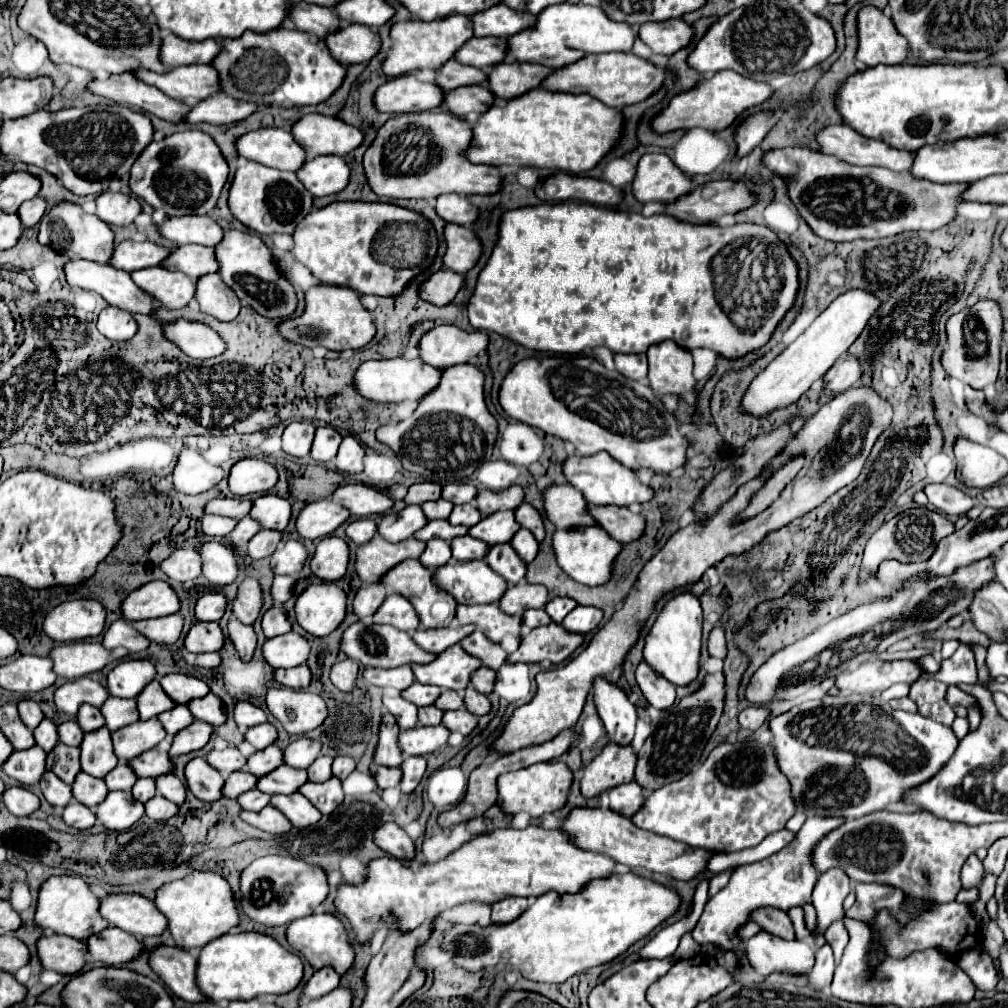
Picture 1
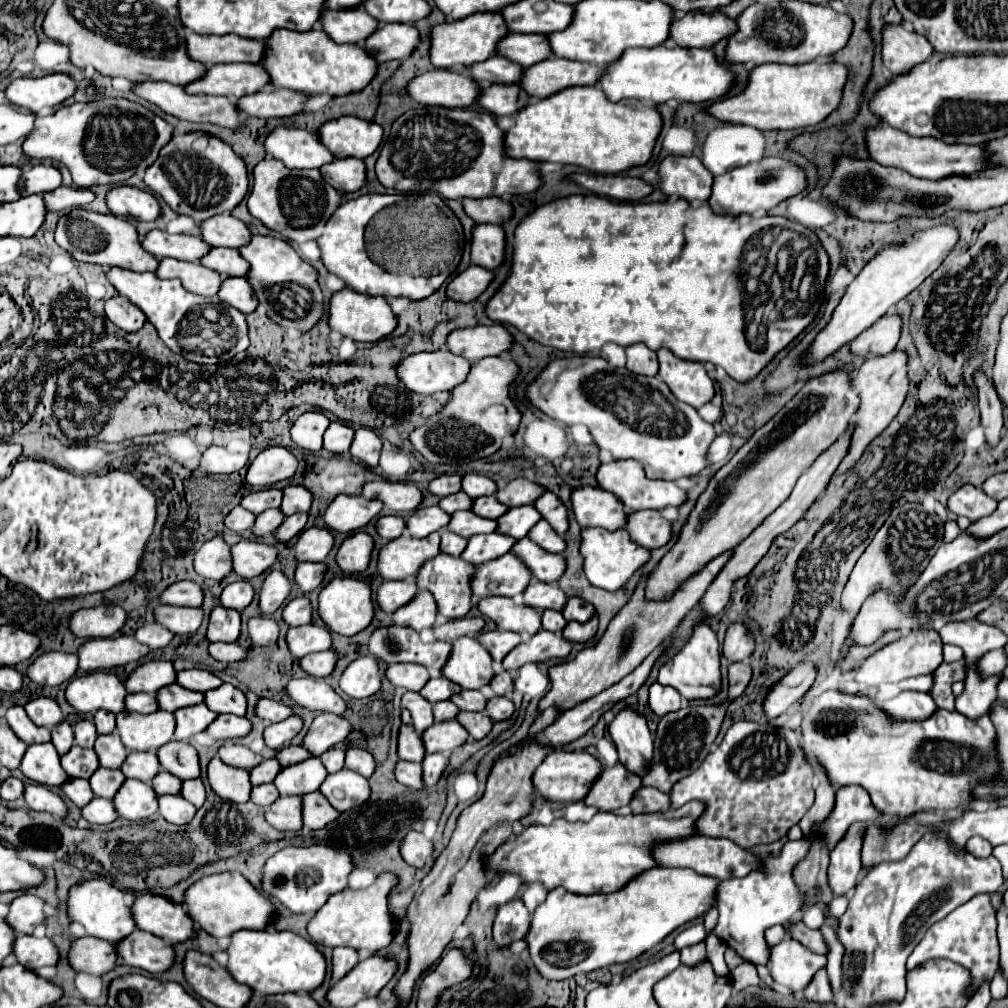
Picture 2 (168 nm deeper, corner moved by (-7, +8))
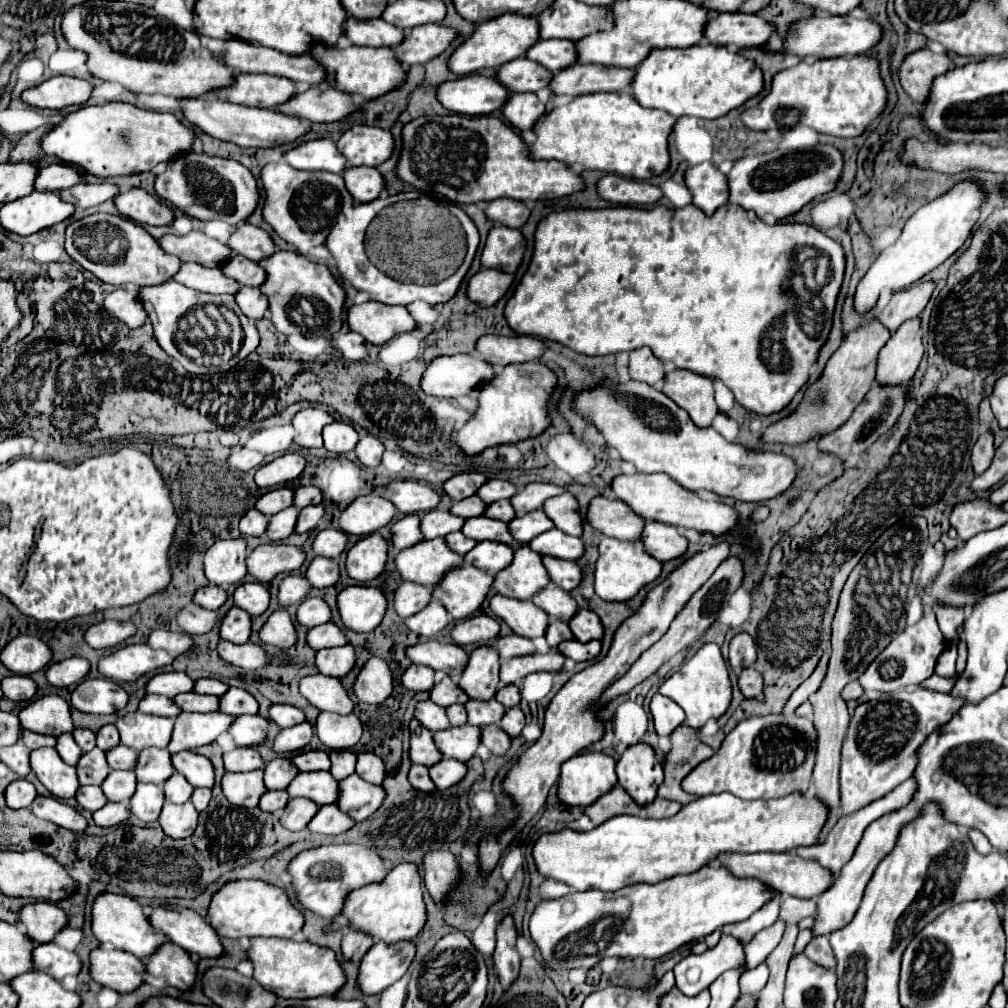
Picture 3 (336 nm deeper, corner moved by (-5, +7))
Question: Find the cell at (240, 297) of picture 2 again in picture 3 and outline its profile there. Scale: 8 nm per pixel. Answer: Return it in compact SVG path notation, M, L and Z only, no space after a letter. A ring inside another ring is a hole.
M242 287L240 293L236 293L236 303L242 309L242 313L252 321L262 319L268 311L268 299L262 295L260 289Z

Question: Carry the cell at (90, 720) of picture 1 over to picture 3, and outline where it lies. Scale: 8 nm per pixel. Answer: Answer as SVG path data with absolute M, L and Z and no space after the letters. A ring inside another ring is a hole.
M104 725L104 727L98 731L98 747L100 747L102 751L114 749L118 743L120 743L120 735L118 735L118 729L116 729L114 725Z

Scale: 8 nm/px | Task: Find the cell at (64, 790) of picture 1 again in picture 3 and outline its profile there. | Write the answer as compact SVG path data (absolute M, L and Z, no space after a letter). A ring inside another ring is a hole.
M80 787L78 789L78 793L76 793L76 801L84 807L84 809L88 809L88 811L98 811L98 809L102 809L106 803L108 803L108 799L104 797L104 793L102 793L102 789L96 789L96 787Z

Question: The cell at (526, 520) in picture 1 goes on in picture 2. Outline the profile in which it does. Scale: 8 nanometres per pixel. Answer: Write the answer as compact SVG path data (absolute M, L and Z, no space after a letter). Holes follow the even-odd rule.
M544 492L534 502L534 508L542 514L542 518L552 526L552 530L556 534L566 532L566 528L568 528L568 512L566 512L566 506L556 498L556 494Z

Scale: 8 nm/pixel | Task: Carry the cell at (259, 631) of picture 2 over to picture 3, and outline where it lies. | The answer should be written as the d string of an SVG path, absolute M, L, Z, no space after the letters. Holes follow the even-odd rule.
M284 609L274 611L268 617L266 625L262 627L260 639L266 645L276 645L280 649L290 649L298 641L298 633L296 633L294 619Z

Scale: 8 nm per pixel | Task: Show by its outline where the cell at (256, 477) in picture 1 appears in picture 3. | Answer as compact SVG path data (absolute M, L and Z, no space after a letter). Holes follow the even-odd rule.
M286 453L278 459L274 459L272 463L262 465L256 471L256 485L266 489L266 487L274 487L278 483L286 483L296 479L306 467L306 461L302 455L298 453Z

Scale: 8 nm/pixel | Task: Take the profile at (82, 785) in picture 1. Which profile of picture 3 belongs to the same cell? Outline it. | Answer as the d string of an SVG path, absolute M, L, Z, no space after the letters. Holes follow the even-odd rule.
M112 771L108 781L102 785L108 801L128 801L136 791L136 773L134 771Z

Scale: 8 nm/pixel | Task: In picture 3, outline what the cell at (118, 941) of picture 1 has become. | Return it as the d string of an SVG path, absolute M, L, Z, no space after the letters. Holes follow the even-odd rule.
M174 943L162 945L156 953L144 959L146 971L152 977L164 977L168 983L180 991L192 989L198 975L198 963L188 951Z

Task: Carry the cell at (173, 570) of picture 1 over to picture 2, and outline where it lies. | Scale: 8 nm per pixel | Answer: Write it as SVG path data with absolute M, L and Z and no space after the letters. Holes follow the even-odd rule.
M220 536L204 542L194 554L194 570L206 580L222 580L226 574L230 574L228 544Z

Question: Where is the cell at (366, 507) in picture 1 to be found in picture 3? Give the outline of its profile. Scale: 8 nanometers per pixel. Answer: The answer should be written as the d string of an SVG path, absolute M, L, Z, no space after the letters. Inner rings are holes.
M392 481L386 487L378 487L374 493L388 497L404 515L420 511L426 513L430 509L436 509L436 505L440 503L440 495L430 485L418 481Z

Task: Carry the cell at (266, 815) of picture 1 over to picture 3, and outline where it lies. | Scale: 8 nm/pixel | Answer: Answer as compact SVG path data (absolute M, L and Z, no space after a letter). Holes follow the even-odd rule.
M294 797L288 801L286 809L282 811L280 823L290 831L302 831L312 817L318 813L318 805L306 797Z

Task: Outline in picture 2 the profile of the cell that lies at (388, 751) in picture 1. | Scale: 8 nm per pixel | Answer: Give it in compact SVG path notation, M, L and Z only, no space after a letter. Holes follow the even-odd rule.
M402 710L402 724L398 732L398 758L408 762L422 762L422 756L424 756L424 746L420 734L416 734L410 724L410 712Z

